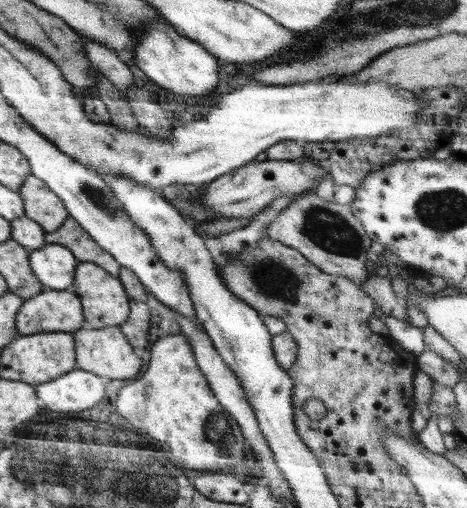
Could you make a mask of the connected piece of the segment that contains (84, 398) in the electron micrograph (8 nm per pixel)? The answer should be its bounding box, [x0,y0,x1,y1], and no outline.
[34,368,105,412]

